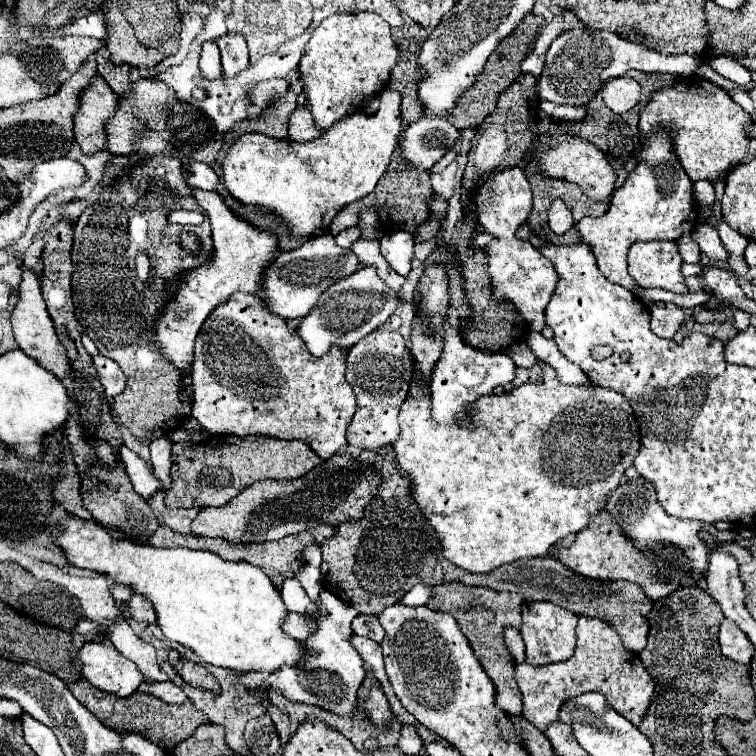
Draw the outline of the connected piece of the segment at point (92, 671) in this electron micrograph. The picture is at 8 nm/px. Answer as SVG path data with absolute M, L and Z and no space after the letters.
M111 642L85 644L77 658L81 662L81 678L103 692L127 698L145 682L135 664L115 652Z

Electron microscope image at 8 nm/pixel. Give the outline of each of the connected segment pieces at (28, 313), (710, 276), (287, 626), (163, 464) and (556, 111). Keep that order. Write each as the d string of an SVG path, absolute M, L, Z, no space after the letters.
M23 268L21 274L21 286L19 286L19 302L11 314L11 326L13 326L13 336L15 342L19 344L19 348L31 356L33 360L37 360L45 370L53 372L57 378L67 378L71 376L71 366L67 362L65 350L61 346L61 342L57 340L53 322L49 318L49 312L45 308L45 300L41 296L41 288L39 288L39 274L35 270Z
M703 266L703 274L687 278L685 284L687 284L689 292L709 290L713 294L713 300L709 304L705 304L707 310L713 310L719 304L733 304L745 312L753 310L753 306L751 306L753 300L745 298L741 286L737 284L737 278L729 270L715 268L715 266Z
M289 612L287 620L283 620L283 632L287 632L287 636L291 636L293 640L307 640L313 628L315 620L297 612Z
M159 438L157 442L151 442L151 464L155 468L157 478L163 482L163 488L169 486L169 454L171 454L171 440L169 438Z
M541 102L539 110L545 112L547 116L555 118L555 120L565 120L565 122L579 122L587 116L587 106L559 106L559 104L551 104L551 102Z

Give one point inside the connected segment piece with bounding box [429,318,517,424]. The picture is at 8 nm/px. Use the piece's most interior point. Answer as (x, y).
(462, 374)

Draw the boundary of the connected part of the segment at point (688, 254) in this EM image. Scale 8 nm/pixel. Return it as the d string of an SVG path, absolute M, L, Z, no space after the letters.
M687 234L687 236L681 236L681 240L675 242L681 256L683 256L683 262L689 262L689 264L699 264L701 260L701 250L699 246L693 242L693 238Z

